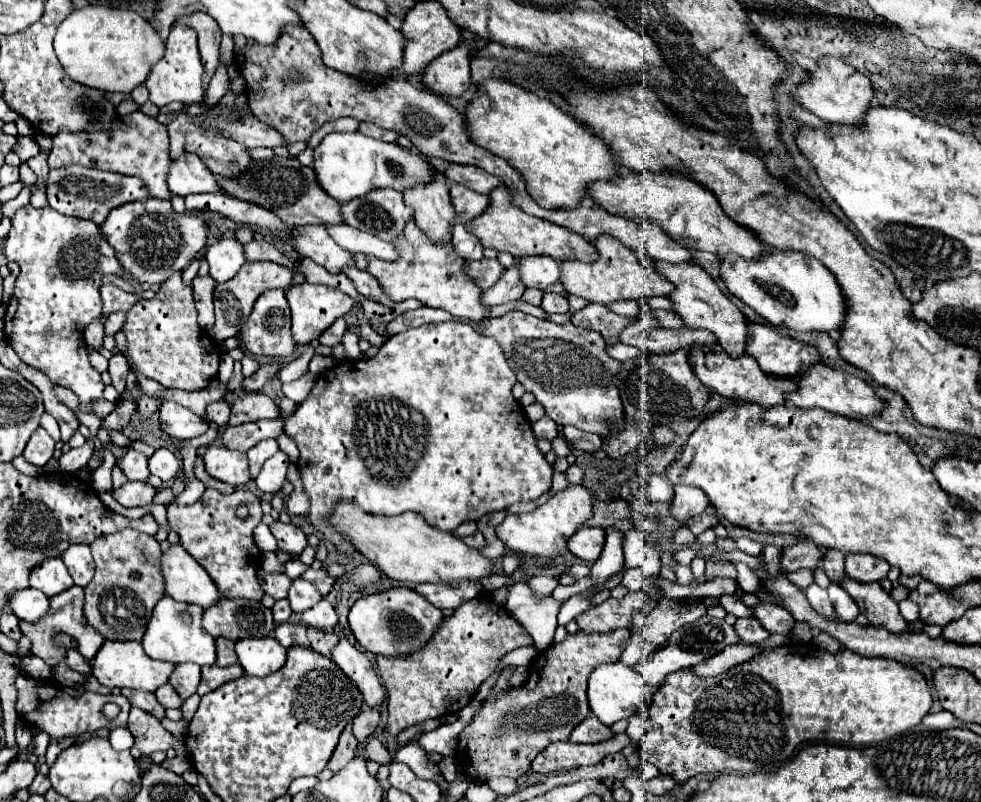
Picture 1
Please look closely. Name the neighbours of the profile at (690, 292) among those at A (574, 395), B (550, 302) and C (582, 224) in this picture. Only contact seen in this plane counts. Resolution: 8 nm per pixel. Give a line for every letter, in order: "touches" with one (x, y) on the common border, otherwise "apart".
A: apart
B: apart
C: touches (672, 262)

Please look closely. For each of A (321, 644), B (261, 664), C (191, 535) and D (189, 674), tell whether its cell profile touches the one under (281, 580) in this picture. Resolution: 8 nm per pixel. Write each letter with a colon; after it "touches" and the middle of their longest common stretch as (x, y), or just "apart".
A: apart
B: apart
C: touches (258, 582)
D: apart

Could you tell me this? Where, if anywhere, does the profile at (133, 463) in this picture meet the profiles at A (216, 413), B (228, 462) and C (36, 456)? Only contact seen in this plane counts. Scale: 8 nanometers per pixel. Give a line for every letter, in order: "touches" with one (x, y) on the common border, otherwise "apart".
A: apart
B: apart
C: apart

